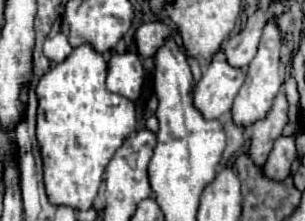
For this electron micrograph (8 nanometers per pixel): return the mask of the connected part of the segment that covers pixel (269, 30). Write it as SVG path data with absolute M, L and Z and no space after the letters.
M268 21L266 29L262 31L260 37L260 45L258 45L258 53L252 59L248 73L246 73L246 81L242 85L242 89L238 91L234 105L232 105L232 117L234 123L238 125L252 125L254 121L260 121L262 117L266 117L266 113L272 107L272 101L276 97L276 93L280 91L282 79L280 79L280 47L282 47L282 33L280 27L276 25L276 21Z

